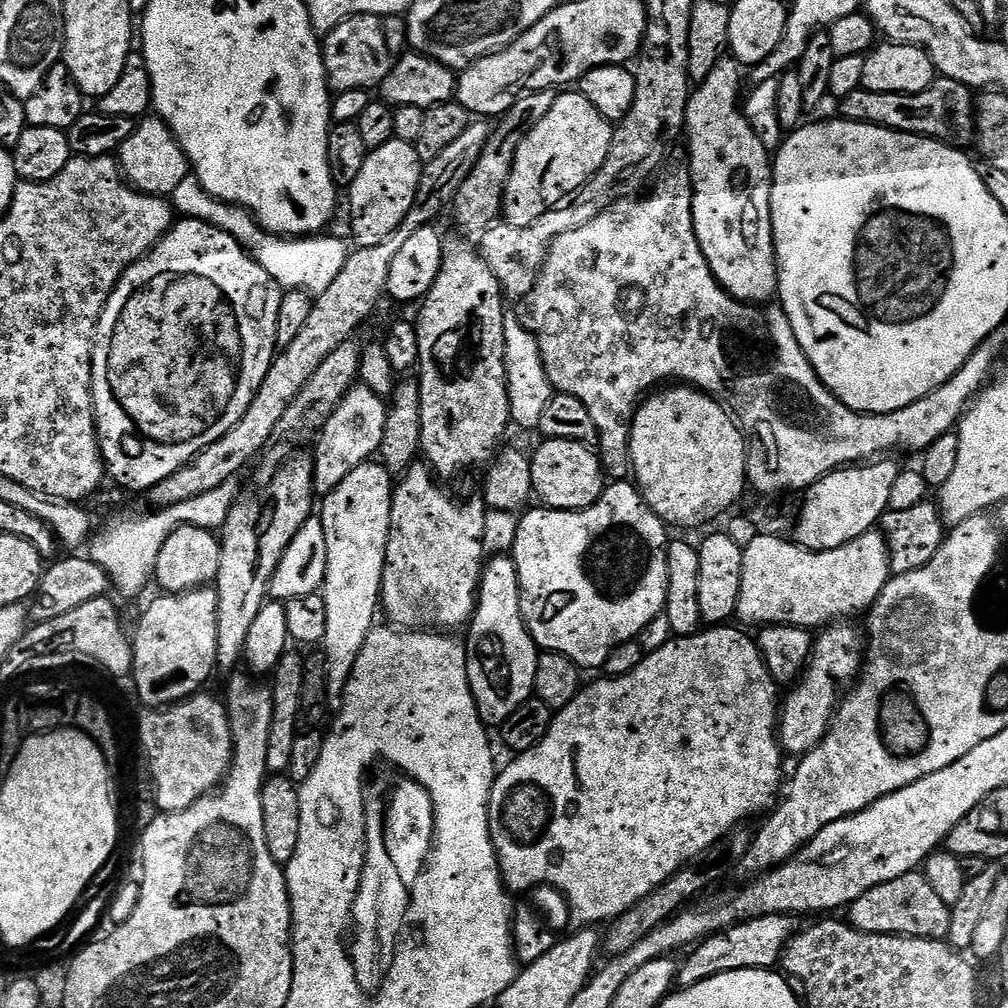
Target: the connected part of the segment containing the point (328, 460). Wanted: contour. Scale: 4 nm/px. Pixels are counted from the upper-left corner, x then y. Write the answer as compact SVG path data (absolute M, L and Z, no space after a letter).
M363 382L357 383L345 394L314 440L316 452L313 451L311 457L317 497L330 495L334 486L338 486L338 482L342 482L350 470L358 470L358 466L369 463L379 453L382 434L386 434L387 417L385 397L374 394L374 390L370 390Z

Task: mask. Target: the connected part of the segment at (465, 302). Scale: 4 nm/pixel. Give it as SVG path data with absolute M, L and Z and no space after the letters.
M449 239L444 245L444 257L438 270L438 278L419 305L420 317L414 320L420 355L418 365L422 402L420 446L423 459L437 477L456 476L463 468L483 469L492 464L494 453L505 443L504 435L508 432L508 426L513 423L506 372L504 300L506 301L506 296L498 278L479 251L473 245L471 248L464 240Z

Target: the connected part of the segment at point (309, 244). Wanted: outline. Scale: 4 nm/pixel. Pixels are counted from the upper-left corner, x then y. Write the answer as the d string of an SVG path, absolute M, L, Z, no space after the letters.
M192 174L179 184L178 190L172 192L170 200L181 217L205 220L207 224L213 224L215 228L221 228L226 234L233 236L243 246L245 252L258 262L258 266L262 266L262 270L266 270L266 274L270 274L270 278L278 281L284 290L299 290L309 294L326 291L330 282L338 278L342 266L350 255L350 248L336 236L313 234L303 238L289 238L267 232L248 209L215 200Z

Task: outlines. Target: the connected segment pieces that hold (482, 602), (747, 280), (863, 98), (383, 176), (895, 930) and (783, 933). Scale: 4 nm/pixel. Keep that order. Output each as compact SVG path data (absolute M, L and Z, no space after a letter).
M496 554L487 561L480 577L476 611L472 613L467 632L468 681L476 709L485 725L502 725L522 702L533 699L538 655L536 644L524 624L524 615L520 613L518 570L511 555Z
M722 58L706 74L704 80L695 85L688 97L688 109L684 126L688 152L686 163L692 173L692 213L694 230L702 254L708 260L712 276L735 300L743 304L764 306L777 295L776 248L772 244L772 215L770 194L772 193L772 160L769 149L762 146L758 134L750 126L742 111L740 92L741 65L731 58Z
M937 78L931 86L918 94L882 94L874 90L859 88L854 94L846 94L839 101L839 115L845 120L873 124L895 132L909 132L915 136L929 136L952 145L967 149L976 135L976 100L973 89L962 82Z
M393 138L386 142L386 146L369 151L358 178L354 178L346 190L348 212L352 215L352 236L359 247L378 246L378 242L389 240L394 230L402 226L406 214L410 214L414 206L421 171L422 165L415 144Z
M919 871L866 890L862 898L849 904L846 909L847 923L859 932L877 932L883 936L917 936L927 940L944 940L950 930L951 917L949 904L938 898L934 886L930 886L930 882L926 882Z
M754 916L726 928L722 932L713 932L704 937L687 953L688 956L678 968L680 988L689 988L706 978L714 978L730 970L754 970L755 968L775 969L781 963L786 945L798 931L797 917L787 916Z

